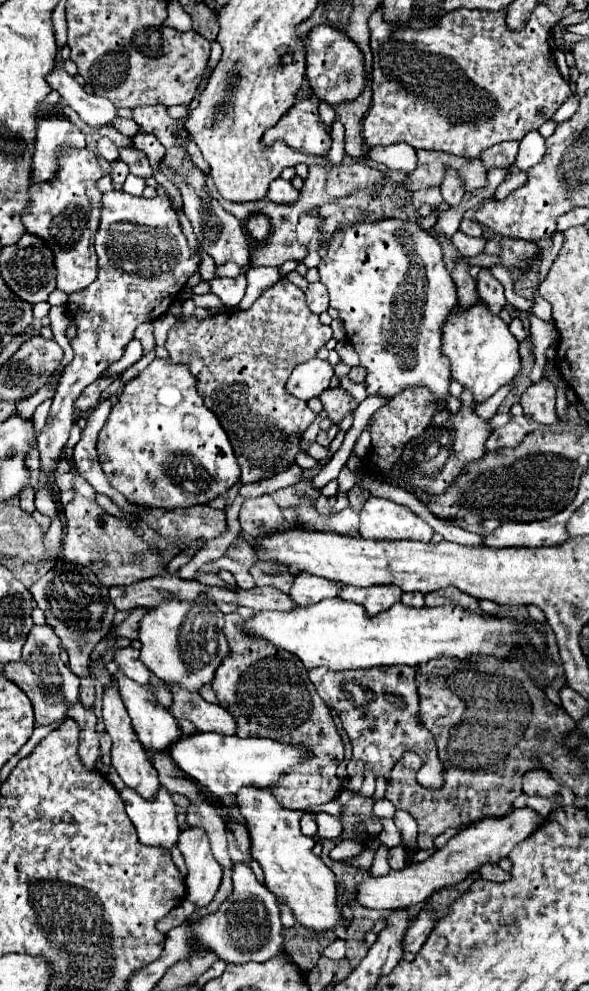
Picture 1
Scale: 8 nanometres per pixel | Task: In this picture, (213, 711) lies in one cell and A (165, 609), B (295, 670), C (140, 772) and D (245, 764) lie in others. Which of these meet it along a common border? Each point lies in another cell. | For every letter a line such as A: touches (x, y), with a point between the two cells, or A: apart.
A: touches (185, 689)
B: touches (232, 715)
C: apart
D: touches (215, 732)

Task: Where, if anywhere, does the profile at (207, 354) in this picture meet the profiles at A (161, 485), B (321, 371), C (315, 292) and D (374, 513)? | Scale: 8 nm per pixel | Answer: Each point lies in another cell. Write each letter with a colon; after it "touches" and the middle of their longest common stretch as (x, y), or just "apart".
A: touches (211, 410)
B: touches (288, 378)
C: touches (308, 305)
D: apart

